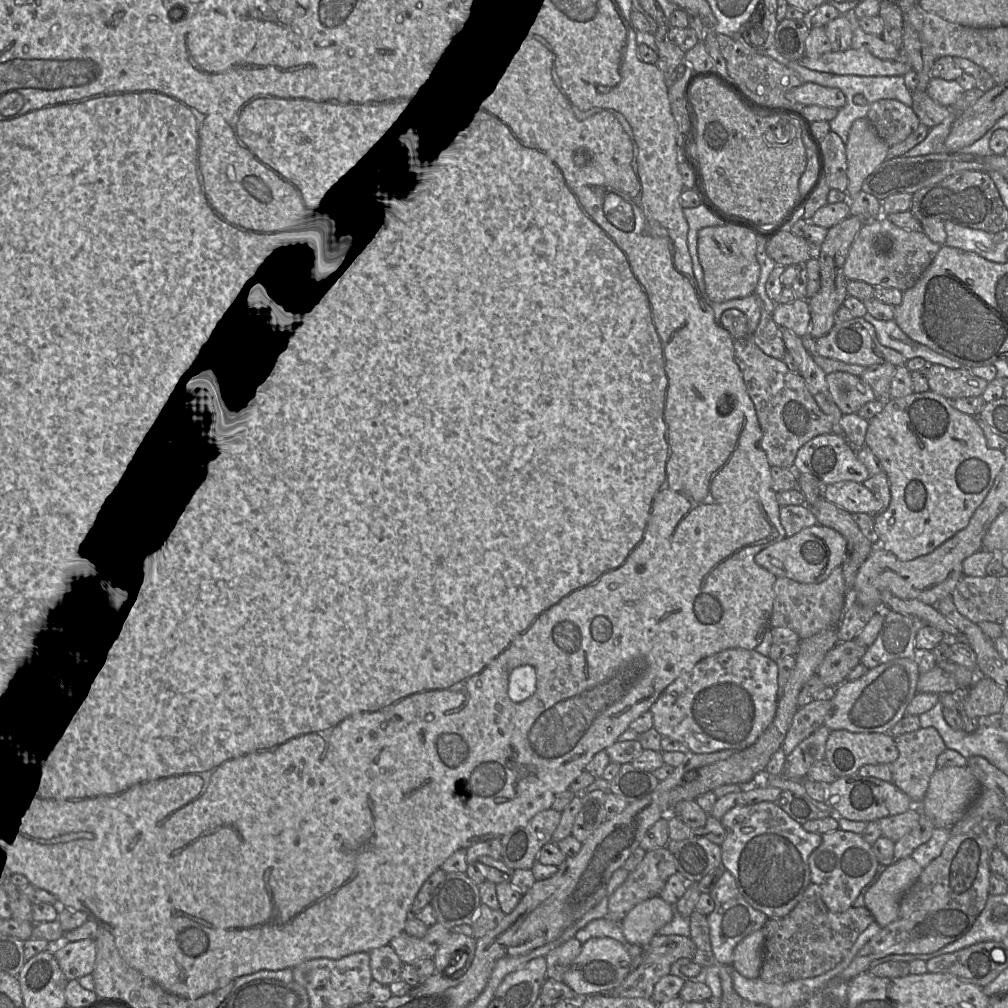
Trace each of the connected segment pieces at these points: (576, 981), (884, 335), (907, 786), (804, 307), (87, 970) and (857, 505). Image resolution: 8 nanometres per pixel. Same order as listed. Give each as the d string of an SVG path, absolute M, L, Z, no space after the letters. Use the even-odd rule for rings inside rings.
M591 938L564 975L563 983L578 995L607 993L622 983L630 971L632 958L625 947L612 938Z
M868 312L863 318L873 325L877 339L881 345L891 348L902 354L907 360L921 357L929 364L939 364L949 369L965 368L962 364L938 354L927 346L908 337L892 319L878 320Z
M921 727L916 731L896 736L894 740L899 756L893 763L888 764L892 772L892 783L906 793L914 804L920 804L927 793L930 778L938 768L937 758L947 749L946 745L939 732L933 727Z
M795 299L791 303L776 303L772 318L779 327L791 330L800 338L810 337L810 308L807 299Z
M94 939L62 941L58 945L51 946L60 969L68 980L77 980L93 973L96 963Z
M842 481L823 486L823 497L850 514L879 514L880 502L862 483Z

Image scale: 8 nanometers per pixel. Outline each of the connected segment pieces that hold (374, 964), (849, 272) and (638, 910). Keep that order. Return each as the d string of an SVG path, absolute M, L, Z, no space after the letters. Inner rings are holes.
M388 944L369 953L372 978L384 985L400 980L403 962Z
M881 217L874 221L867 221L860 229L848 252L844 274L848 280L864 281L872 286L896 288L904 292L920 279L941 247L940 244L930 240L923 231L905 230L894 225L887 217Z
M656 896L636 905L619 925L629 943L644 948L672 918L672 905Z

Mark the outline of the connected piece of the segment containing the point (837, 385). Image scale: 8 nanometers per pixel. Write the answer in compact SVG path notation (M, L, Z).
M848 372L829 373L826 381L833 401L843 415L857 413L864 404L877 399L867 382Z

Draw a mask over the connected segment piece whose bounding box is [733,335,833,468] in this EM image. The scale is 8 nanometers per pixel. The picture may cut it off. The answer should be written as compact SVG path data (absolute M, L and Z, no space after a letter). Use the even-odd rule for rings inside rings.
M752 335L748 338L735 339L733 345L735 362L742 373L747 393L754 403L762 430L761 448L766 453L771 466L794 468L794 461L798 450L816 436L833 433L832 424L809 392L804 378L799 373L790 371L783 360L765 354L753 342Z

